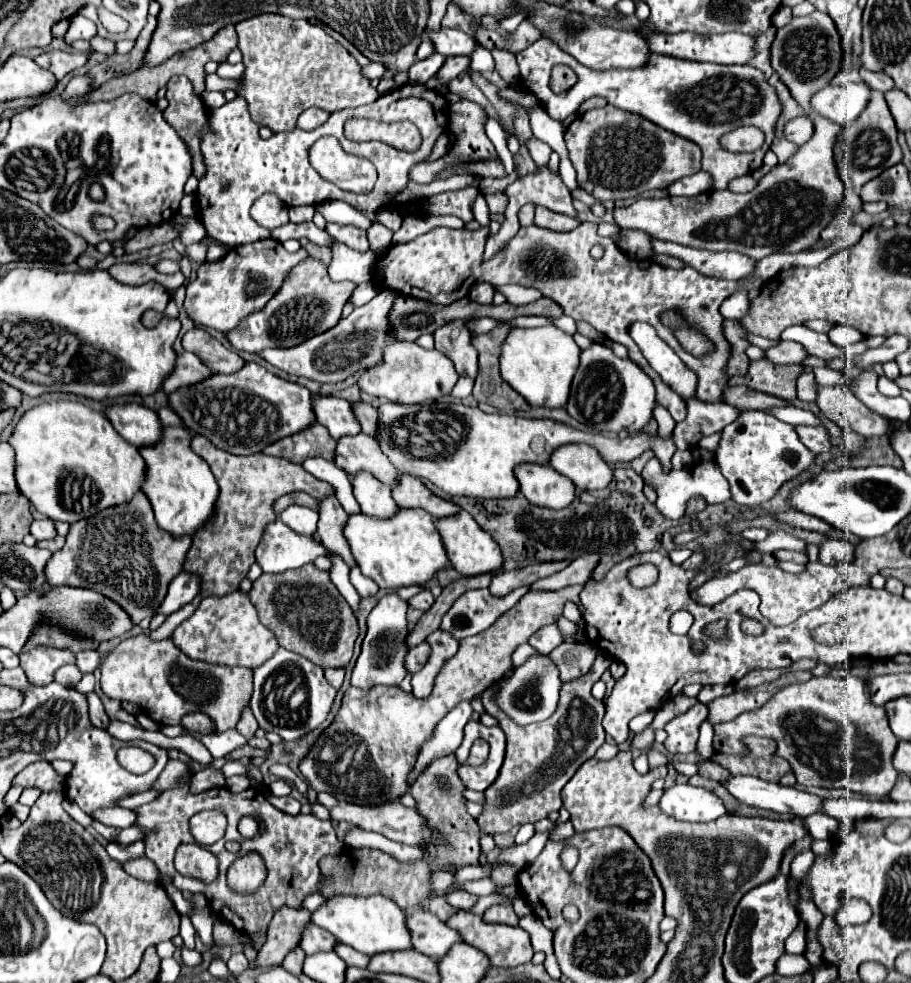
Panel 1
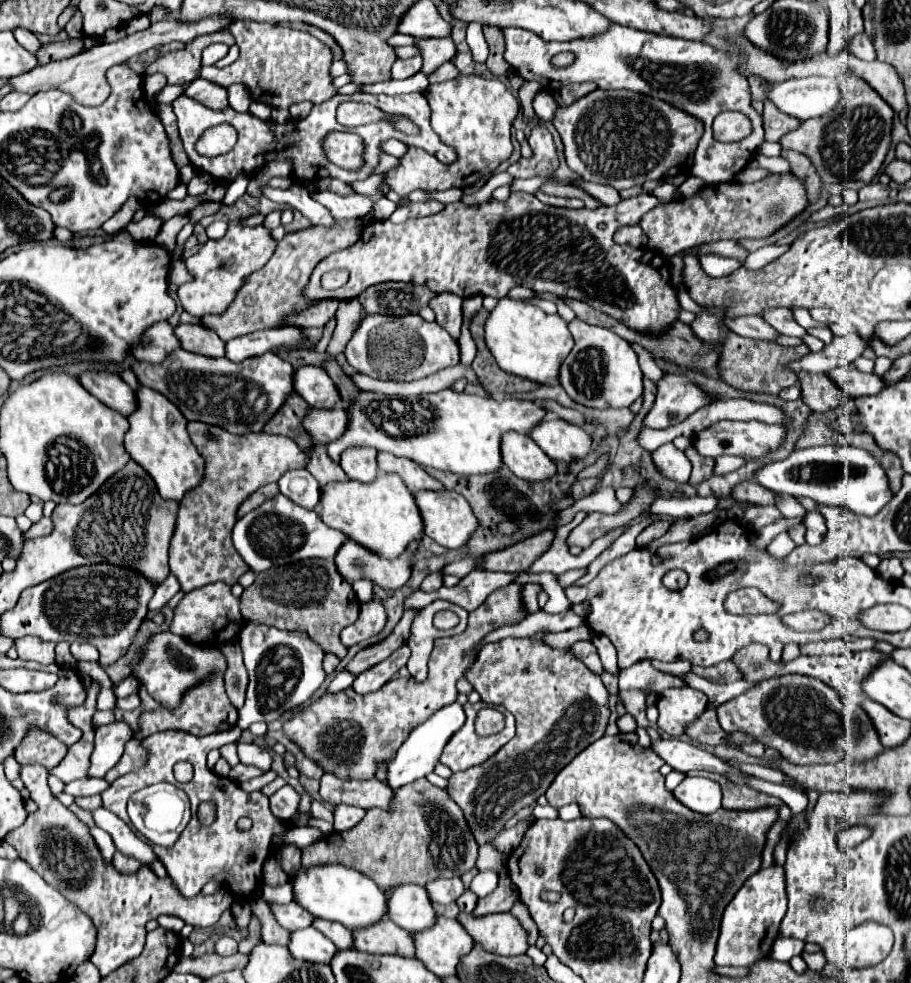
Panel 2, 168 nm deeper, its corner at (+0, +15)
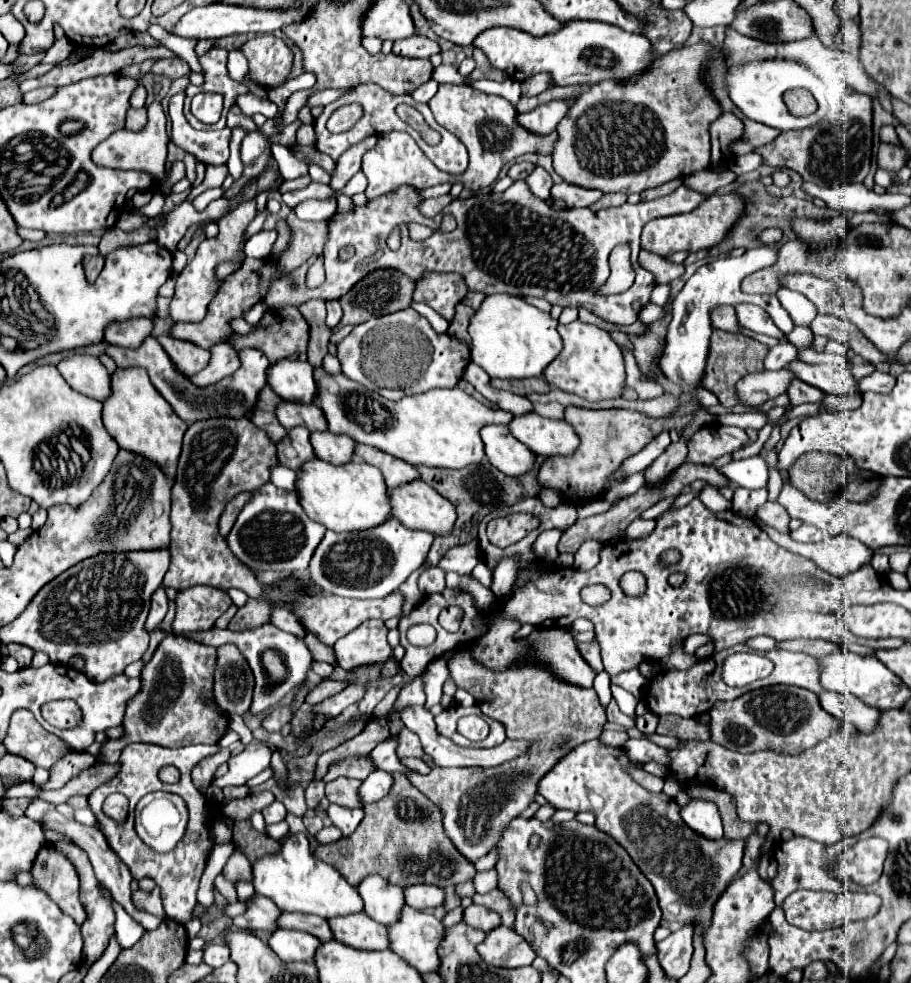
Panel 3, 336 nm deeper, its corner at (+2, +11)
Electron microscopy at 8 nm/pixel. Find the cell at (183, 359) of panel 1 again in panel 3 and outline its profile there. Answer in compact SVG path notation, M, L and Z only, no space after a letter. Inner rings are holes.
M134 317L132 321L114 321L104 329L104 341L120 347L138 347L144 337L152 331L152 321L148 317Z

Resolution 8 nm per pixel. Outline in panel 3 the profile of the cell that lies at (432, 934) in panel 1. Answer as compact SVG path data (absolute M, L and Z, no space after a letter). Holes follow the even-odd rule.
M368 875L358 885L356 891L364 901L364 913L378 923L392 925L396 915L404 907L402 887L388 883L380 875Z

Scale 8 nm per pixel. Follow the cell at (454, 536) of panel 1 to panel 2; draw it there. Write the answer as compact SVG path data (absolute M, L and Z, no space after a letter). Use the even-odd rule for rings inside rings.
M446 489L444 491L420 491L420 493L414 493L414 497L424 519L426 535L432 537L438 545L446 549L460 549L466 545L466 541L470 541L470 537L474 535L474 529L478 529L478 519L474 517L468 501L460 493L446 491Z

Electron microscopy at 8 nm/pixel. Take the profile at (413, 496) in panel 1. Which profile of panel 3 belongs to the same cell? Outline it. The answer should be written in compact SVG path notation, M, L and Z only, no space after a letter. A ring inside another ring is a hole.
M356 443L356 457L362 459L364 463L368 465L374 465L380 469L380 473L384 475L384 483L394 489L394 487L400 487L404 483L410 483L414 479L418 479L418 471L408 465L406 461L402 459L396 459L376 447L370 447L370 445L360 445Z

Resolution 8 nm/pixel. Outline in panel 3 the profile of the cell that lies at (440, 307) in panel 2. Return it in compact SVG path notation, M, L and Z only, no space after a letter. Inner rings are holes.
M424 273L420 281L416 281L414 301L422 301L430 305L444 319L452 321L454 307L464 299L468 287L464 285L464 277L456 273Z

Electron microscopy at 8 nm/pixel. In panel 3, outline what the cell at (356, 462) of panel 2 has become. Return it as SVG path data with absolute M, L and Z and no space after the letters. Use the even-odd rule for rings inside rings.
M314 431L310 435L310 443L318 459L324 459L332 465L342 465L352 461L354 441L348 435L336 435L330 431Z

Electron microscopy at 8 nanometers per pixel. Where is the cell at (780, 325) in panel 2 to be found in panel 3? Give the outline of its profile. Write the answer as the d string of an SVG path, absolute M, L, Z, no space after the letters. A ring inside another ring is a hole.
M736 305L736 315L740 325L756 331L756 333L764 333L770 337L784 337L784 333L774 325L774 321L758 307L758 305Z

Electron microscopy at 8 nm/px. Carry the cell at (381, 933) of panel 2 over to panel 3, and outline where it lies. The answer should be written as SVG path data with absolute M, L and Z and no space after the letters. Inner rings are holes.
M352 913L348 917L332 917L328 925L334 937L354 949L380 951L388 949L386 925L372 921L366 913Z

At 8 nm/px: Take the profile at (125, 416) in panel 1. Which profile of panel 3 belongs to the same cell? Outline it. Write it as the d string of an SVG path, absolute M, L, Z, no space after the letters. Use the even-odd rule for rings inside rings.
M74 353L62 359L56 369L66 383L82 395L88 395L96 401L104 401L110 395L110 375L98 357Z

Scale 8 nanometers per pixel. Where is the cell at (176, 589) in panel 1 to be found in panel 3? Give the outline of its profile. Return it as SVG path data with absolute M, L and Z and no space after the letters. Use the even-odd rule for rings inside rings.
M160 587L160 589L154 593L154 597L152 597L150 615L148 615L146 623L144 623L144 629L146 629L148 633L152 633L154 629L158 629L160 623L162 623L162 619L164 619L164 615L166 615L166 611L168 611L168 597L166 597L166 593L164 593L164 587Z

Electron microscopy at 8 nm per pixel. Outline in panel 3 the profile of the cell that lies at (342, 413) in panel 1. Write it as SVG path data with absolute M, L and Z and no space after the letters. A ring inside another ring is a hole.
M284 359L278 363L272 363L268 367L268 385L274 393L278 393L284 401L296 401L296 403L314 403L316 397L316 381L312 377L312 365L298 359Z

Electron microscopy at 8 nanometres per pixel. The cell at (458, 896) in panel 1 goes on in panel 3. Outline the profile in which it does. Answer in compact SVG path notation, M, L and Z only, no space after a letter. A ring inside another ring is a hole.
M410 885L404 889L404 901L418 911L438 907L444 903L444 889L436 885Z

